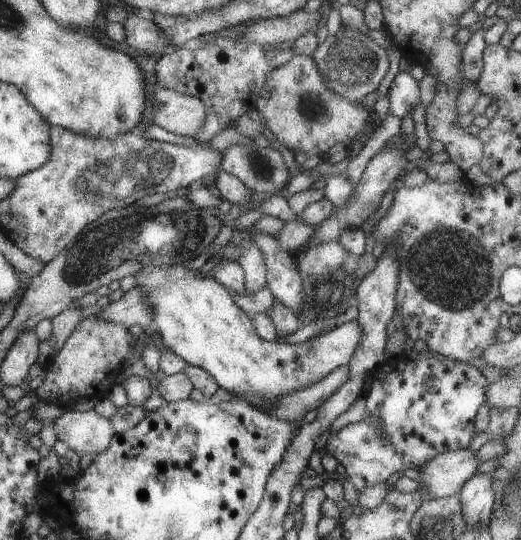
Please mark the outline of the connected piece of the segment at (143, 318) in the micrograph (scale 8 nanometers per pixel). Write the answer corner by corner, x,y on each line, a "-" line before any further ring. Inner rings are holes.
134,285
118,301
110,302
97,315
98,319
104,319
108,323
118,323
126,327
138,324
143,328
146,328
154,317
152,307
144,301
140,285

